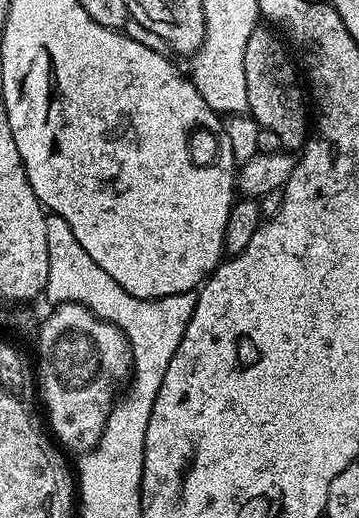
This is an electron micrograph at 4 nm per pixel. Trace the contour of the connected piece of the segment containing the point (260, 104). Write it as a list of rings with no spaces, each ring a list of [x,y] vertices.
[[[258,25],[251,33],[247,42],[247,51],[244,54],[244,76],[247,81],[247,101],[249,102],[247,111],[260,127],[279,133],[279,141],[284,150],[297,153],[304,148],[307,138],[307,127],[305,131],[307,95],[302,84],[301,87],[297,84],[297,75],[293,72],[288,57],[285,56],[286,44],[282,36],[276,30],[264,26]]]

